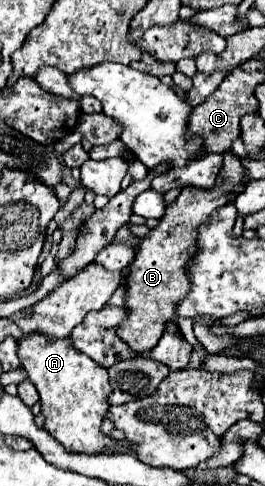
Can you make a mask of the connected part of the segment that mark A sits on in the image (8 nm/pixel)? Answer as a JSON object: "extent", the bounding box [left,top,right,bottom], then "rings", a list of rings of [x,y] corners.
{"extent":[18,334,134,454],"rings":[[[40,334],[28,336],[24,340],[18,342],[18,356],[22,362],[22,368],[26,368],[30,382],[36,386],[38,394],[40,394],[40,404],[42,404],[42,416],[44,416],[44,428],[48,430],[48,434],[52,438],[56,438],[68,452],[82,452],[82,454],[108,454],[110,448],[124,448],[126,454],[134,454],[134,448],[128,440],[114,440],[108,434],[104,434],[100,430],[110,404],[108,404],[108,396],[112,394],[110,382],[108,382],[108,372],[106,368],[98,366],[96,362],[92,362],[86,354],[80,354],[78,350],[72,348],[70,340],[46,340]]]}

